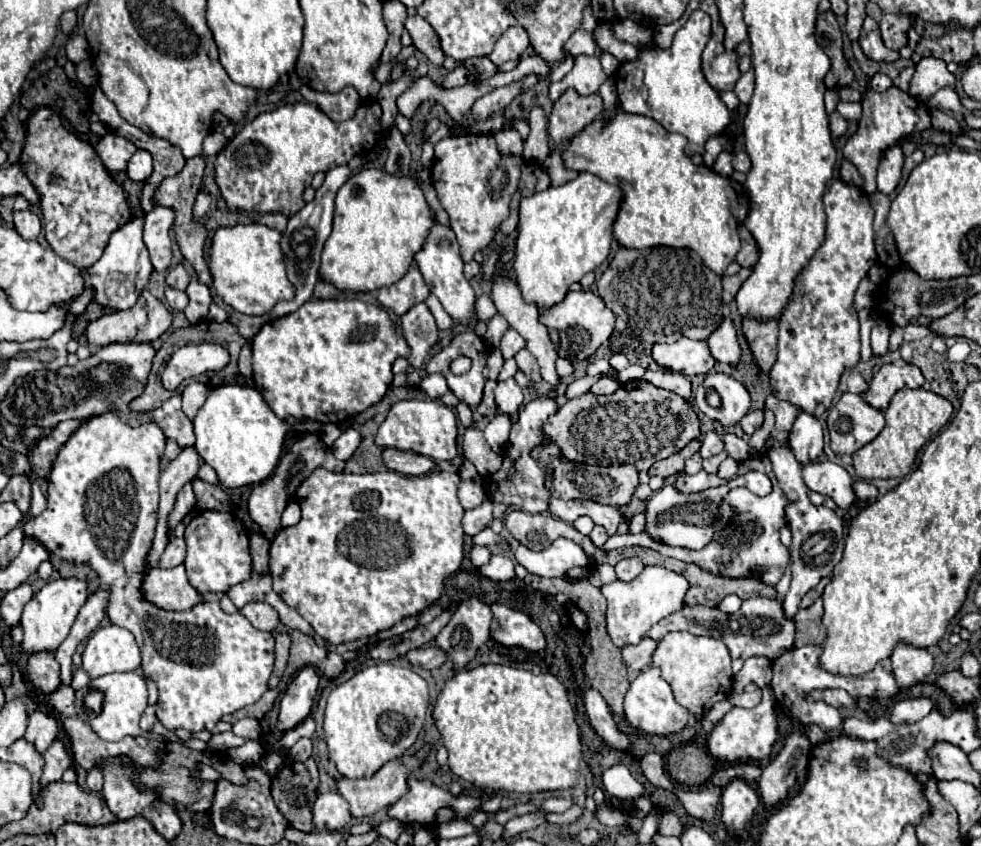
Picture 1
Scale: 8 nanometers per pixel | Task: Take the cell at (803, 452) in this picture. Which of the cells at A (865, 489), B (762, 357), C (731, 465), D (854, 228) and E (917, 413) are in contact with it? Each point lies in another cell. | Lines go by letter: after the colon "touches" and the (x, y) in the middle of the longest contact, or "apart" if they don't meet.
A: apart
B: apart
C: apart
D: touches (809, 413)
E: apart

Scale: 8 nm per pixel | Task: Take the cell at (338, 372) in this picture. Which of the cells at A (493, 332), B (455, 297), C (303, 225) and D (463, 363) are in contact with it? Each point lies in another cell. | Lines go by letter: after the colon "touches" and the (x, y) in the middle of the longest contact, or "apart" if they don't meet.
A: apart
B: apart
C: touches (291, 312)
D: apart

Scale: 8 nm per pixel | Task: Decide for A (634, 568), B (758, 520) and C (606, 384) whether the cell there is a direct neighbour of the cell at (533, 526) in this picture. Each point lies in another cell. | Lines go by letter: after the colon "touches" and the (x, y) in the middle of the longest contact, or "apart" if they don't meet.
A: touches (622, 559)
B: touches (616, 549)
C: apart

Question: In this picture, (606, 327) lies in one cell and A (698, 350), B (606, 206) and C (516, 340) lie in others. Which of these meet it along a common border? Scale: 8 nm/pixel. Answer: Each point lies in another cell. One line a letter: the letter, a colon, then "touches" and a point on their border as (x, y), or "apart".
A: apart
B: touches (557, 304)
C: apart

